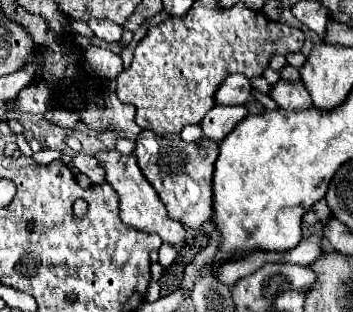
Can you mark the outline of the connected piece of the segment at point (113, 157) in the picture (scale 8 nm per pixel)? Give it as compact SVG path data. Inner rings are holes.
M106 150L106 152L98 152L94 156L98 160L98 164L104 168L106 172L106 180L108 184L118 192L120 196L120 218L124 220L124 224L132 226L132 228L138 228L140 232L154 232L158 234L164 242L168 244L180 244L184 240L184 226L176 220L172 220L168 214L166 214L166 206L162 204L162 200L158 198L156 190L152 188L152 184L144 178L144 174L140 172L138 168L138 162L134 158L134 154L120 154L116 150Z

